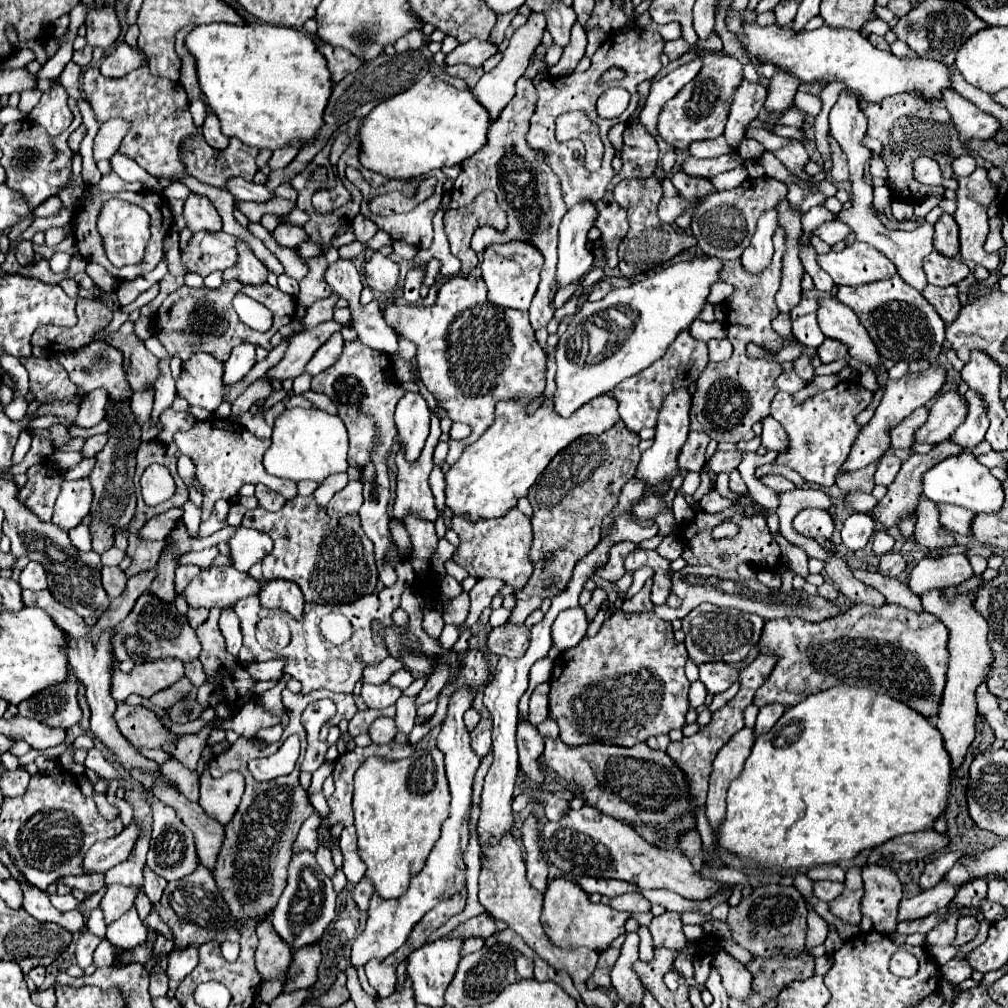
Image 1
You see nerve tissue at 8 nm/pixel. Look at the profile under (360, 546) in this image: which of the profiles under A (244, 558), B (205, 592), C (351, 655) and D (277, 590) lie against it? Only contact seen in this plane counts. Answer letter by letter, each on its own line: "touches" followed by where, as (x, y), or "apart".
A: touches (268, 536)
B: touches (254, 578)
C: touches (342, 603)
D: touches (292, 582)

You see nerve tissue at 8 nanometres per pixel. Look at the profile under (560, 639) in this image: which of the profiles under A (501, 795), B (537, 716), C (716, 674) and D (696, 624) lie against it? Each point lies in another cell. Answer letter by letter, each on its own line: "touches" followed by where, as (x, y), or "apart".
A: touches (554, 621)
B: apart
C: apart
D: apart

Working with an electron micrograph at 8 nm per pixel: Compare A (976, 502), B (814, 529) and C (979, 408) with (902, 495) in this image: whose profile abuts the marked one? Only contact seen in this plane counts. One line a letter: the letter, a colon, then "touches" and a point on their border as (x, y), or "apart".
A: touches (933, 466)
B: apart
C: touches (957, 444)

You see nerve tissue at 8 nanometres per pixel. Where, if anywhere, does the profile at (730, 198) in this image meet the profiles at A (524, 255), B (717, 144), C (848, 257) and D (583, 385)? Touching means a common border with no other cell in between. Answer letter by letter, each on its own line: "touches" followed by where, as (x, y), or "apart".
A: apart
B: apart
C: apart
D: touches (711, 256)

